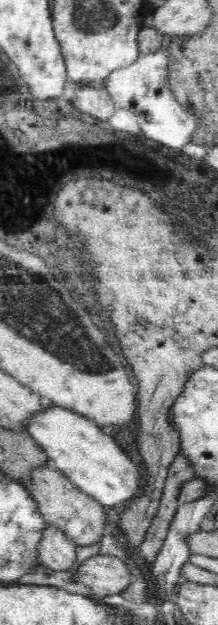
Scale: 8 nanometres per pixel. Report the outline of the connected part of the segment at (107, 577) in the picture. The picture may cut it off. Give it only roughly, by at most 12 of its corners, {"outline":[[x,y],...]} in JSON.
{"outline":[[95,555],[72,580],[96,600],[124,591],[133,571],[124,560]]}

